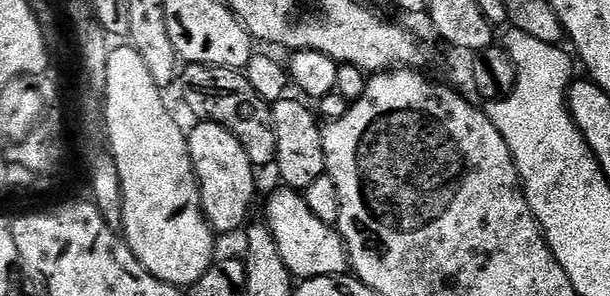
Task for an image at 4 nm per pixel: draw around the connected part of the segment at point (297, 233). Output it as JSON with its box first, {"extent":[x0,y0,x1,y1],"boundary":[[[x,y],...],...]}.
{"extent":[265,188,348,279],"boundary":[[[279,188],[279,191],[267,202],[265,221],[273,240],[285,260],[285,268],[296,279],[333,278],[348,273],[347,245],[334,225],[317,220],[313,212],[309,212],[309,204],[305,204],[302,193]]]}

